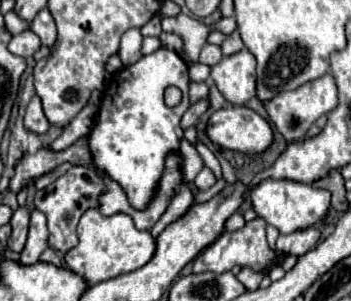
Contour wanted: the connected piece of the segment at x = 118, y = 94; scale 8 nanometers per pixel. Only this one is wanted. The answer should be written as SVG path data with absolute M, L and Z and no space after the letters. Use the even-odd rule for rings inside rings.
M167 48L143 56L133 66L123 68L109 82L95 122L93 132L89 134L89 150L93 166L97 172L105 172L115 180L127 194L135 210L143 210L151 204L157 194L159 180L165 168L165 156L179 152L183 130L179 120L189 108L189 74L183 58ZM167 86L181 88L181 102L173 108L167 108L163 102L163 92Z

